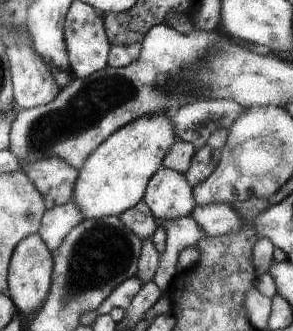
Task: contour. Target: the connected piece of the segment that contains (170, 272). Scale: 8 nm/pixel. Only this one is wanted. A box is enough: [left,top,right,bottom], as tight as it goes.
[152,217,206,293]

